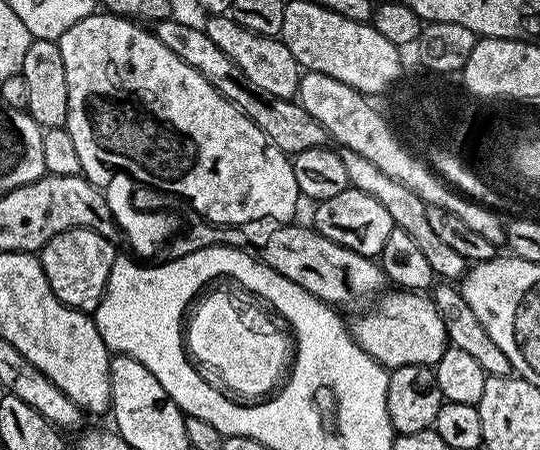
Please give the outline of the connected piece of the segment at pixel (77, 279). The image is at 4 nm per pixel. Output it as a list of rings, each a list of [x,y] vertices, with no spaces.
[[[70,229],[61,231],[61,235],[53,235],[37,256],[45,271],[45,279],[49,279],[49,287],[53,287],[53,295],[70,309],[80,309],[82,313],[91,315],[107,289],[117,256],[115,248],[113,242],[105,239],[105,235],[97,235],[97,231]]]

